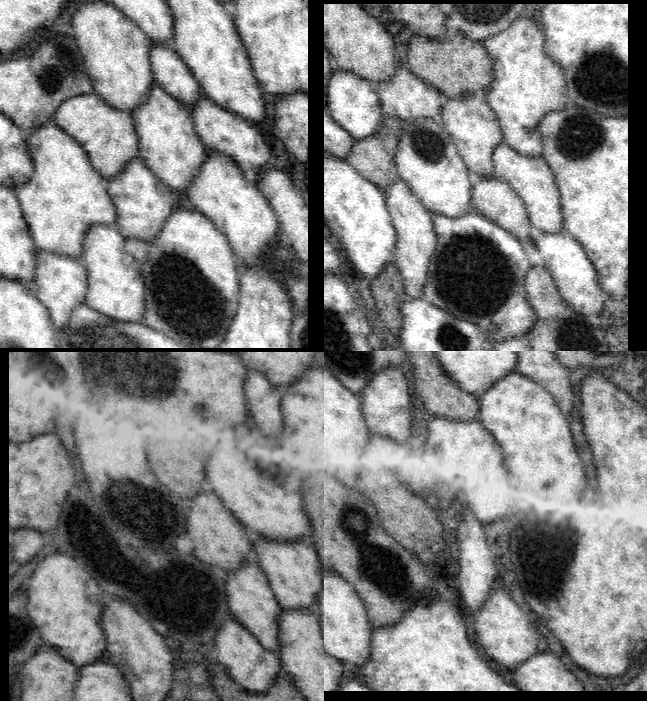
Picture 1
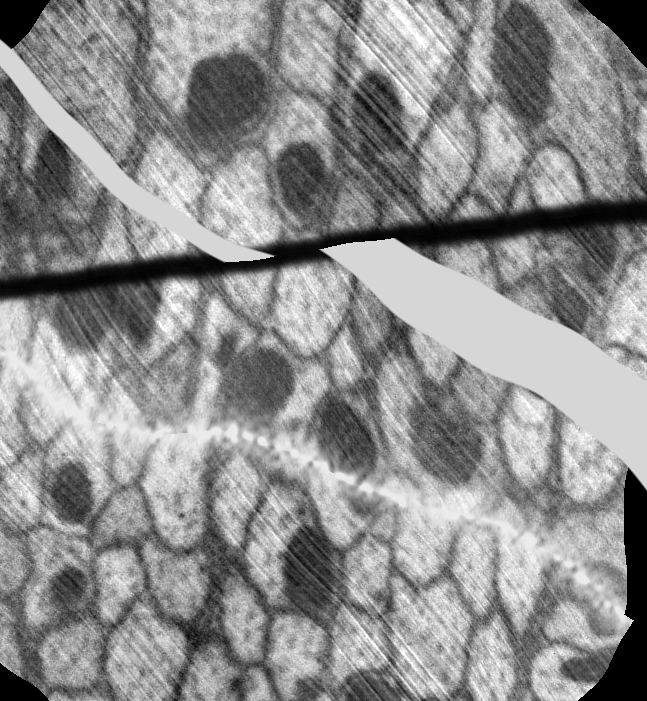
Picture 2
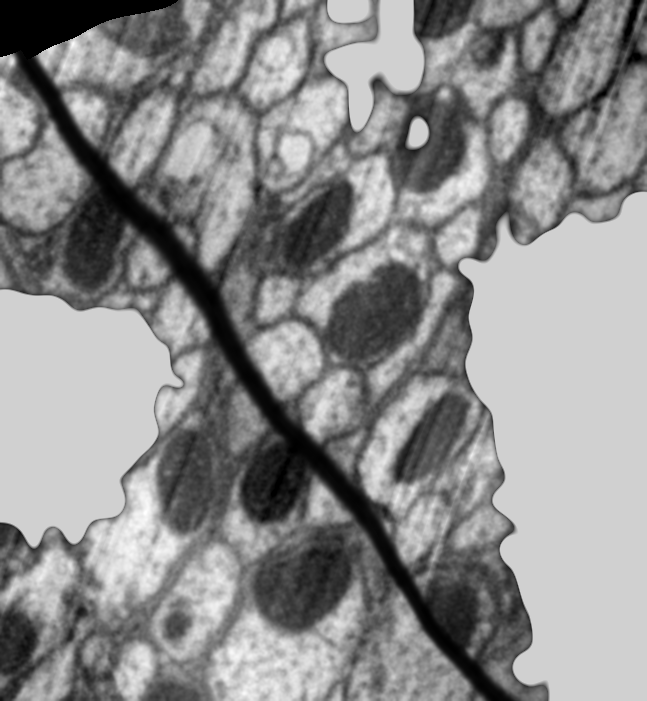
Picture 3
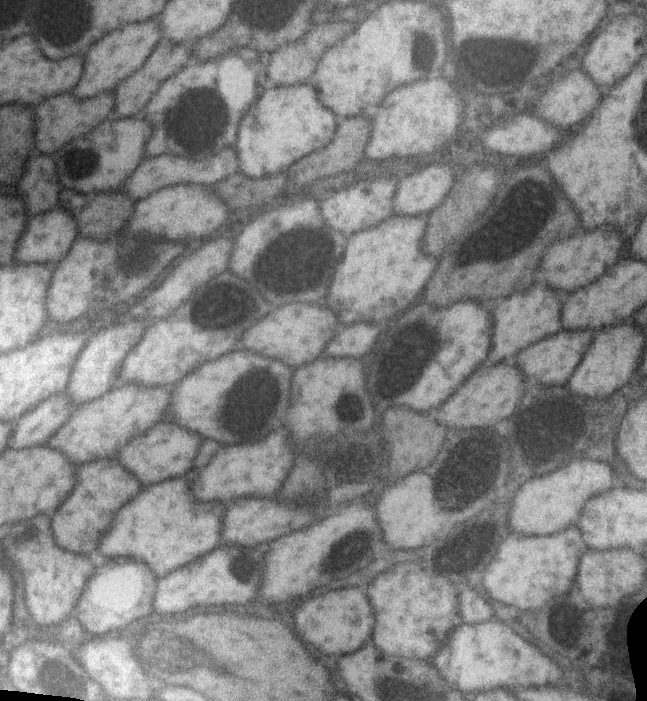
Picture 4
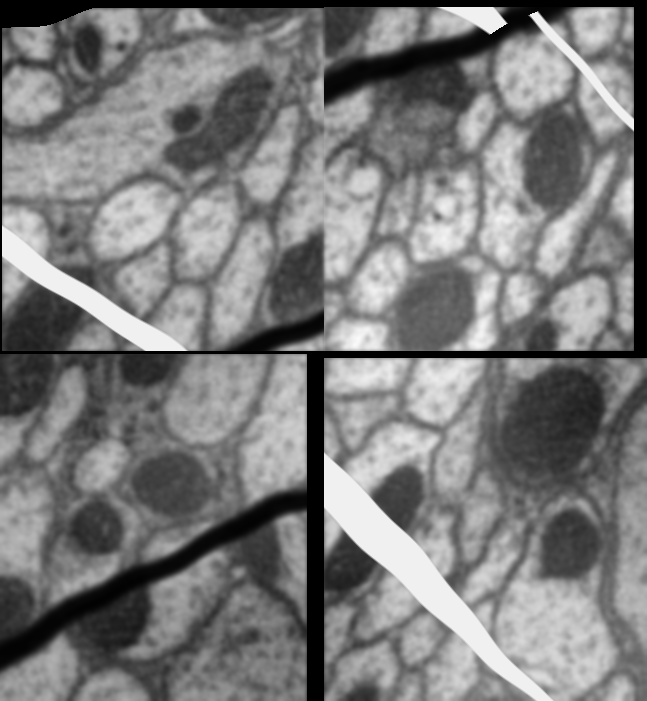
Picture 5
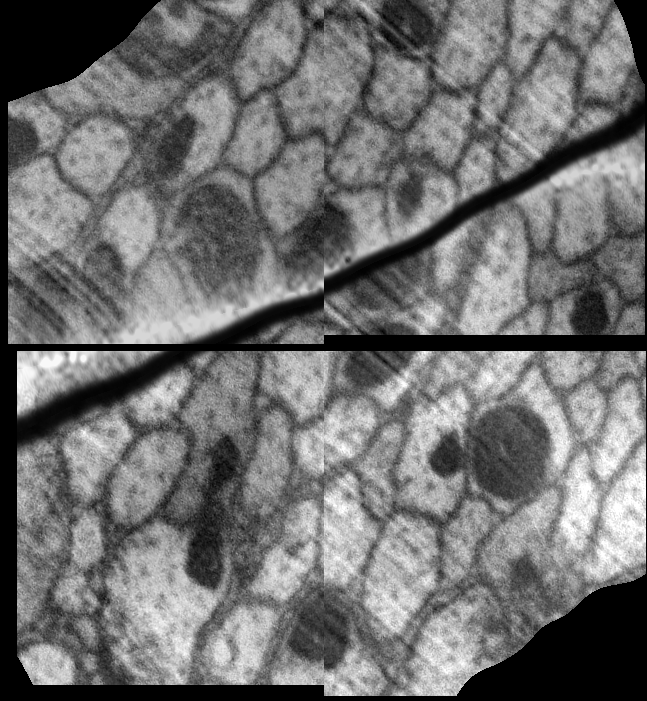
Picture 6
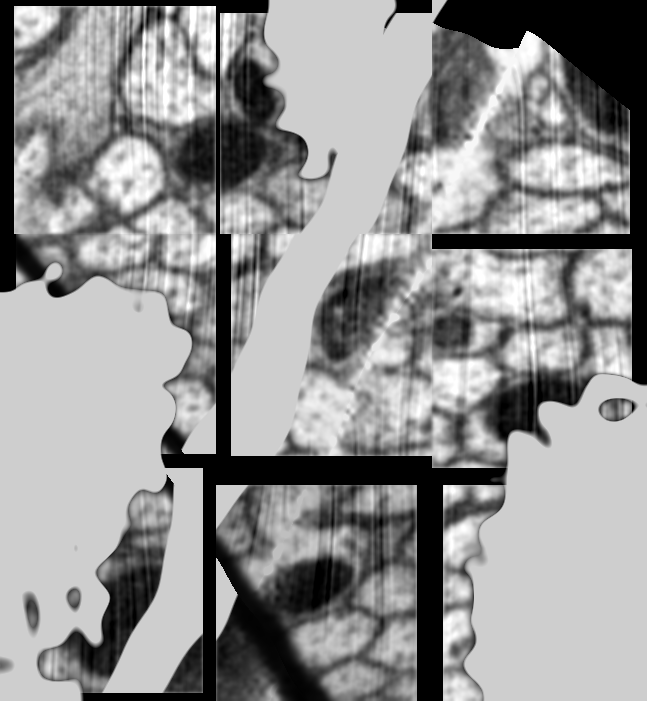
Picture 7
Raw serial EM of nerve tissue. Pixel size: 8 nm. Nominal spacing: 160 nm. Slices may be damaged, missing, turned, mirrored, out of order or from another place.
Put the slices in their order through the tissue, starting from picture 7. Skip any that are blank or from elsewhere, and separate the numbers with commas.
7, 5, 3, 2, 6, 1, 4

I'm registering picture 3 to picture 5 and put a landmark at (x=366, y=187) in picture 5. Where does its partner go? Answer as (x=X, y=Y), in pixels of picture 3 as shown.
(x=302, y=141)

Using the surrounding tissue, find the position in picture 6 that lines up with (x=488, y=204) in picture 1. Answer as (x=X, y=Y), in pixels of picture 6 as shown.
(x=574, y=428)

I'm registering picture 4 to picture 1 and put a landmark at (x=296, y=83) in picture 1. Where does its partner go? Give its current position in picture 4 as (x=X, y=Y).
(x=17, y=318)

